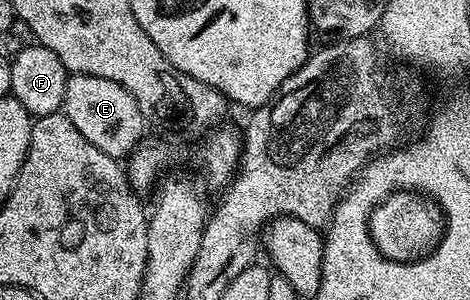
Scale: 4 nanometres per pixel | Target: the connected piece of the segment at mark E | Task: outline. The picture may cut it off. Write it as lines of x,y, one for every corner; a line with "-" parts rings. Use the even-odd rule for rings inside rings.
79,72
67,75
64,86
64,102
61,111
66,117
96,146
96,150
104,150
104,154
115,158
129,157
130,153
143,143
142,124
144,117
136,98
120,86
120,82
112,82
108,78
96,78
92,74

